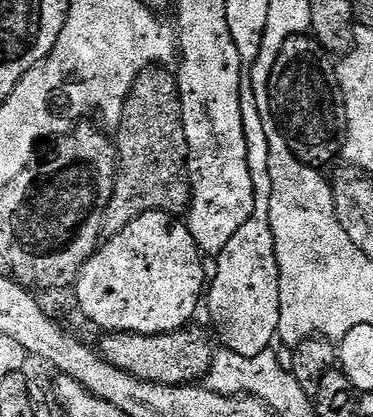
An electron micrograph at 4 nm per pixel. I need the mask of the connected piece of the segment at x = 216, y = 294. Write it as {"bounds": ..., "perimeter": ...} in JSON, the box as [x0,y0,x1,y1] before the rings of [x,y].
{"bounds":[206,86,280,357],"perimeter":[[[244,86],[240,90],[240,106],[242,110],[242,126],[244,127],[244,134],[246,138],[246,162],[248,163],[248,170],[250,172],[250,182],[254,186],[254,210],[250,214],[250,218],[246,218],[246,222],[242,222],[242,227],[236,231],[234,238],[230,238],[230,242],[226,242],[226,246],[221,250],[219,256],[215,257],[214,264],[216,269],[211,269],[210,279],[206,284],[206,308],[208,304],[208,320],[212,323],[212,328],[216,331],[216,336],[220,340],[219,345],[225,349],[230,350],[242,357],[256,357],[260,353],[267,351],[278,336],[278,314],[280,313],[280,303],[278,302],[278,258],[274,250],[274,234],[270,230],[270,198],[272,197],[272,187],[270,186],[270,178],[268,177],[268,145],[266,143],[266,131],[264,132],[264,124],[260,121],[260,108],[262,112],[262,104],[258,101],[257,93],[253,92],[251,87]]]}

